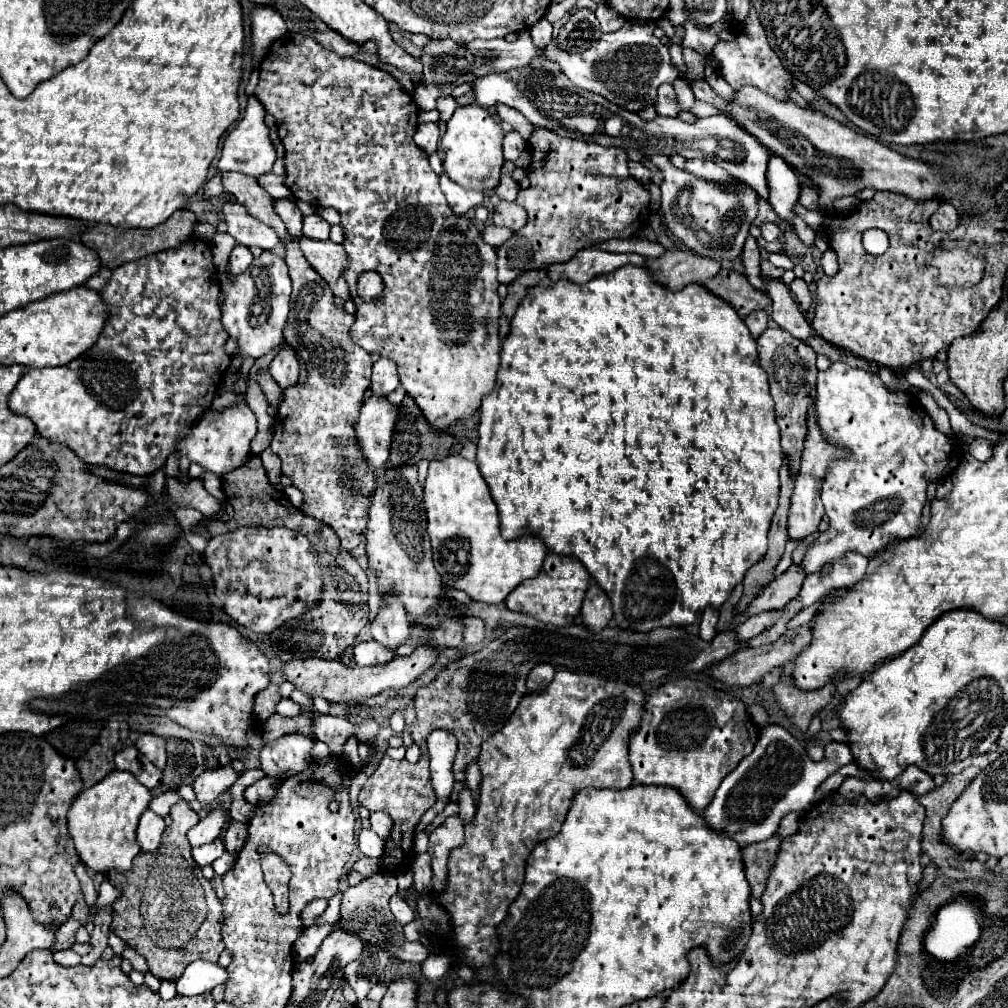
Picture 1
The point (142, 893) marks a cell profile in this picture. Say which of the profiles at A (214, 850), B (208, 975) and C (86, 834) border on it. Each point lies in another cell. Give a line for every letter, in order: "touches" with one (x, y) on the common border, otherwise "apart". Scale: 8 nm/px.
A: touches (194, 859)
B: touches (193, 961)
C: touches (126, 871)

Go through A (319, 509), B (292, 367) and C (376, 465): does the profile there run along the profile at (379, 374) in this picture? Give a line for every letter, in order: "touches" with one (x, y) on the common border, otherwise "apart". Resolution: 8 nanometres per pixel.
A: touches (370, 375)
B: apart
C: touches (379, 396)

